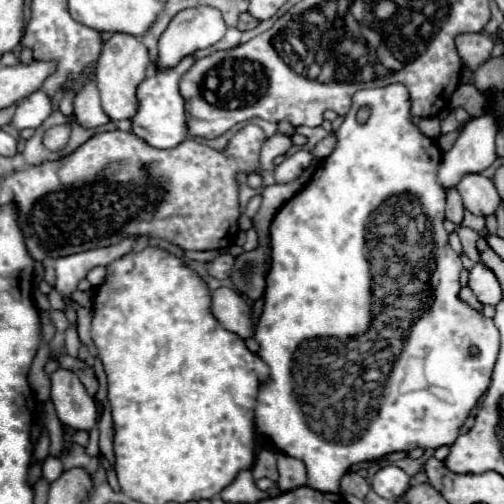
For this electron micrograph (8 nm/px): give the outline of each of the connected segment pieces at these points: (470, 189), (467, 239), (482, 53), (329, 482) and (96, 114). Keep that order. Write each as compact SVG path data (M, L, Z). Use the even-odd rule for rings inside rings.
M478 173L464 175L456 189L464 201L464 207L474 215L492 215L496 213L496 207L502 201L492 179Z
M458 227L456 233L460 235L464 255L468 255L472 261L480 261L480 253L478 253L478 249L476 249L476 239L478 239L480 235L478 235L476 231L468 229L468 227Z
M466 33L456 39L456 47L458 47L458 53L464 61L462 83L470 83L472 81L470 73L488 59L488 55L494 47L494 41L482 33Z
M392 83L392 85L386 85L386 87L380 87L380 89L362 89L362 91L358 91L358 93L356 93L356 95L354 95L354 97L352 97L352 109L350 109L350 113L348 113L348 115L346 115L346 117L344 117L344 123L342 123L342 127L340 127L340 129L338 129L338 131L336 131L336 137L338 137L338 145L336 145L336 149L334 149L334 151L332 151L332 155L328 155L328 157L326 157L326 159L324 159L324 161L322 161L322 165L320 165L320 167L318 167L318 169L316 169L316 173L314 173L314 175L312 175L312 179L310 179L310 181L308 181L308 183L306 183L306 187L304 187L304 189L300 189L300 191L298 191L298 193L296 193L296 195L294 195L294 197L292 197L292 199L290 199L290 201L286 201L286 203L284 203L284 205L282 205L282 209L280 209L280 211L278 211L278 213L276 213L276 215L274 215L274 219L272 219L272 225L270 225L270 247L272 247L272 259L270 259L270 271L268 271L268 275L266 275L266 293L264 293L264 311L262 311L262 315L260 315L260 321L258 321L258 323L256 323L256 329L254 329L254 339L256 339L256 341L258 341L258 345L260 345L260 349L258 349L258 357L260 357L260 359L262 359L262 361L264 361L264 363L266 363L266 365L268 365L268 367L270 367L270 375L268 375L268 377L270 377L270 381L266 381L266 383L262 383L262 385L260 385L260 391L258 391L258 397L256 397L256 409L254 409L254 411L256 411L256 427L258 427L258 431L260 431L260 433L264 433L264 435L268 435L268 437L270 437L270 439L272 439L272 441L274 441L274 445L276 445L276 447L278 447L278 449L280 449L280 451L284 451L284 453L286 453L286 455L290 455L290 457L296 457L296 459L300 459L300 461L304 461L304 465L306 465L306 471L308 471L308 485L310 485L310 487L312 487L312 489L318 489L318 491L322 491L322 493L340 493L340 489L338 489L338 483L340 483L340 479L342 479L342 475L344 475L344 473L346 473L346 471L349 471L349 470L350 470L350 468L351 468L351 466L352 466L352 465L354 465L354 463L362 463L362 461L376 461L376 459L380 459L380 457L384 457L384 455L388 455L388 453L394 453L394 451L412 451L412 449L416 449L416 447L424 447L424 449L436 449L436 447L440 447L440 445L452 445L452 443L454 443L454 441L456 441L456 437L458 437L458 429L460 429L460 427L462 427L462 423L464 423L464 421L466 421L466 417L468 417L468 415L470 415L470 411L472 411L472 409L474 409L474 407L476 407L476 403L478 403L478 399L480 399L480 397L482 397L482 395L484 395L484 393L486 393L486 389L488 389L488 385L490 385L490 375L492 375L492 367L494 367L494 363L496 363L496 357L498 357L498 347L500 347L500 335L498 335L498 329L496 329L496 325L494 325L494 323L492 323L492 319L488 319L488 317L484 317L484 315L482 315L482 313L478 313L478 311L476 311L476 309L474 309L474 307L470 307L470 305L468 305L468 303L466 303L466 301L462 301L462 299L460 299L460 297L458 297L458 293L460 293L460 289L462 289L462 285L460 285L460 271L462 271L462 261L460 261L460 255L458 255L458 253L454 253L454 251L452 251L452 247L450 247L450 245L448 245L448 233L446 233L446 229L444 229L444 225L442 225L442 223L444 223L444 203L446 203L446 191L444 191L444 189L442 189L442 187L440 187L440 185L438 185L438 179L436 179L436 171L438 171L438 165L440 165L440 159L442 159L442 153L440 153L440 149L438 149L438 147L436 147L436 145L434 145L434 141L432 141L432 139L428 139L428 137L424 137L424 135L422 135L422 133L420 133L420 131L418 131L418 127L416 127L416 125L414 125L414 123L412 123L412 117L410 117L410 95L408 95L408 89L406 89L406 87L404 87L404 85L398 85L398 83ZM360 107L368 107L368 109L370 109L370 119L368 119L368 121L366 121L366 123L364 123L364 125L358 125L358 123L356 123L356 111L358 111L358 109L360 109ZM368 235L370 235L370 243L374 243L374 255L372 255L372 257L376 257L376 293L374 293L374 291L372 291L372 281L374 281L374 279L372 279L372 273L370 273L370 261L368 261L368 257L370 257L370 249L368 249ZM370 325L372 325L372 341L352 341L352 339L350 339L350 337L356 337L356 335L362 335L362 333L366 333L366 329L370 329ZM386 343L388 343L388 347L394 347L394 351L388 351L388 353L372 353L372 355L370 355L370 351L376 351L376 349L388 349L388 347L386 347ZM472 345L474 345L474 347L478 347L478 351L480 351L480 355L478 355L478 357L472 357L472 353L470 353L470 347L472 347ZM372 357L376 357L376 369L370 369L370 361L372 361Z
M88 79L82 87L82 91L74 99L74 119L82 129L94 129L100 125L106 125L110 119L102 111L98 89L94 85L94 79Z

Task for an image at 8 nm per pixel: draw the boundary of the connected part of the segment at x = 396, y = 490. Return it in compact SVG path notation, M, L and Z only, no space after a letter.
M396 465L382 467L372 479L372 489L384 499L398 499L408 491L408 487L410 477Z

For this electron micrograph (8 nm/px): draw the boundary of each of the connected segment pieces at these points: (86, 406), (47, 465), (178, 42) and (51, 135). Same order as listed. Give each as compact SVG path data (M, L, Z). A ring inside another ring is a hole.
M56 369L50 375L50 381L58 419L74 431L90 431L98 421L98 411L94 399L88 395L76 373L70 369Z
M48 457L46 461L44 461L44 465L42 465L42 475L52 483L52 481L56 481L60 475L62 475L62 471L64 471L64 467L62 467L62 461L58 459L58 457Z
M200 5L200 7L188 7L182 9L168 25L168 29L162 33L160 37L160 65L158 67L174 67L178 65L178 61L186 55L192 55L198 49L206 49L212 47L214 43L218 43L224 33L226 33L226 23L222 19L222 13L216 7L210 5Z
M68 123L66 125L54 125L54 127L46 129L44 135L42 135L42 143L50 151L64 149L66 143L68 143L68 139L70 139L70 125Z

